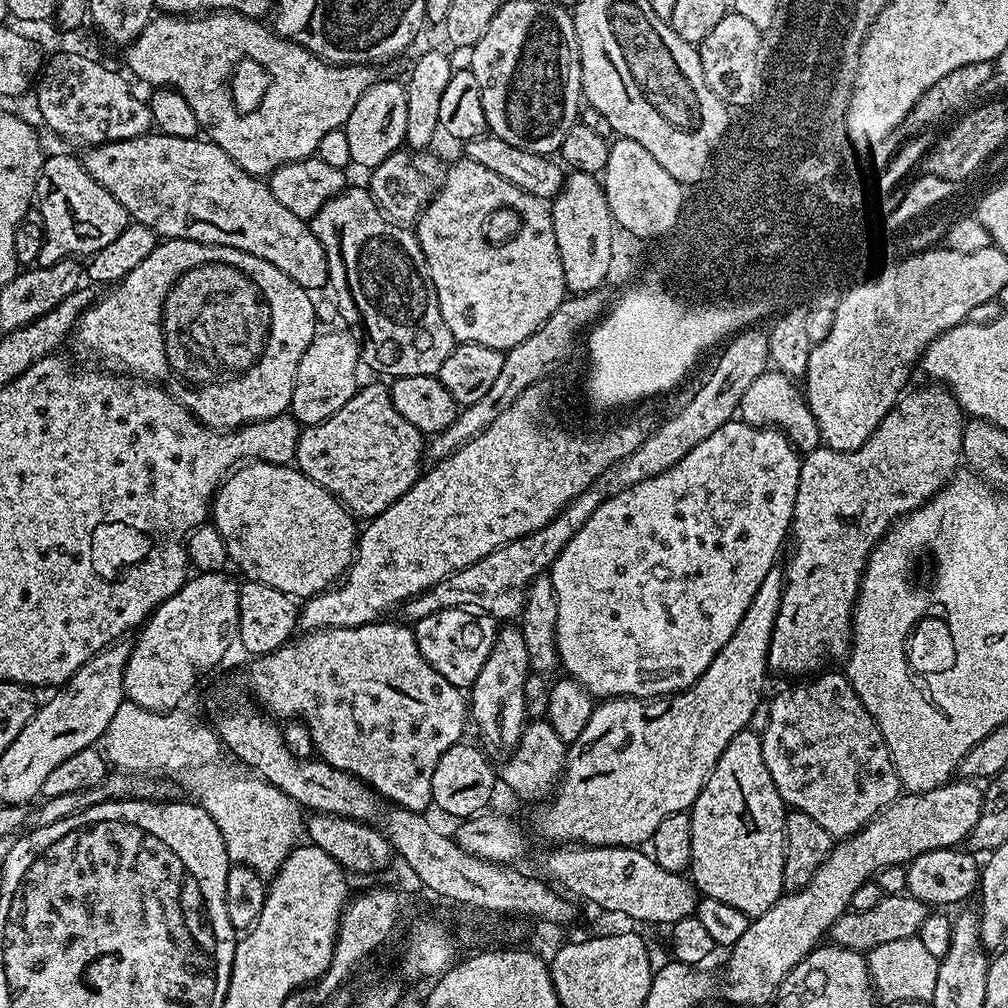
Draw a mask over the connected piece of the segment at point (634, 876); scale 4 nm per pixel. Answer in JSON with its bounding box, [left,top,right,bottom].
[548,843,698,926]

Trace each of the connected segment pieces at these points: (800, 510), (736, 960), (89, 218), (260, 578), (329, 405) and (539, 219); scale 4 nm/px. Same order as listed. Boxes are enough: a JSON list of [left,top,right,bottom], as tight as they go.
[[768,386,966,678],[721,778,984,1005],[35,155,130,268],[210,462,358,598],[291,331,361,426],[414,158,566,350]]

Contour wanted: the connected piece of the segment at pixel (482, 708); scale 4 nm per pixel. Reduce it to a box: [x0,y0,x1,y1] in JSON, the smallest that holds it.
[470,627,529,750]

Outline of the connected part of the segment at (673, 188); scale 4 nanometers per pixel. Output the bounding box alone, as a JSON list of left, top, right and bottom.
[602,139,686,242]

